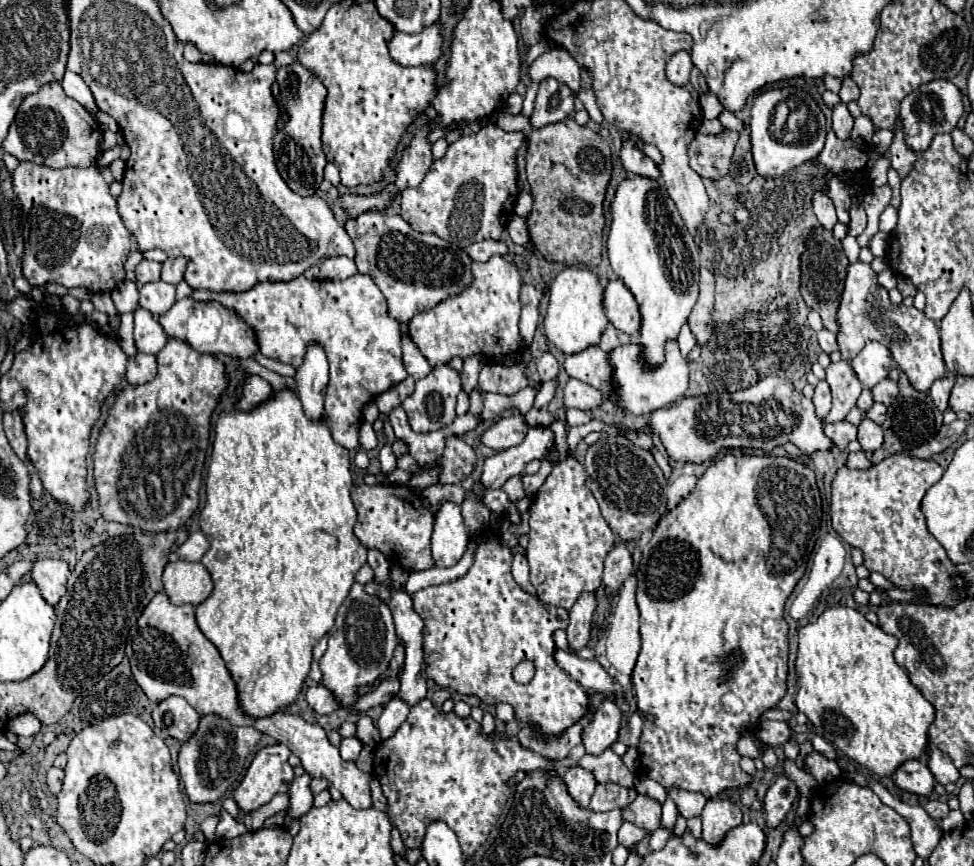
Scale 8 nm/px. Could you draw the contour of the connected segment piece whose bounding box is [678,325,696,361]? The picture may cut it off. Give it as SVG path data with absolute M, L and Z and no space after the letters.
M684 325L682 327L682 331L680 331L680 337L678 337L678 347L680 347L680 351L682 351L682 355L684 355L684 359L688 361L688 353L692 351L692 347L696 345L696 341L694 341L694 335L692 335L692 331L690 331L690 327L688 325Z

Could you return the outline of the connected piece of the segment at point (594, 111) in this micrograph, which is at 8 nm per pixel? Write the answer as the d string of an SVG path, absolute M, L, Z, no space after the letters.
M582 69L582 91L578 93L578 99L584 103L584 107L588 109L592 121L596 123L604 123L604 117L594 101L594 93L592 93L592 79L590 79L590 73L586 69Z

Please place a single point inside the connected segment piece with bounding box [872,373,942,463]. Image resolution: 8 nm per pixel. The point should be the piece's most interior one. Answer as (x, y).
(914, 420)

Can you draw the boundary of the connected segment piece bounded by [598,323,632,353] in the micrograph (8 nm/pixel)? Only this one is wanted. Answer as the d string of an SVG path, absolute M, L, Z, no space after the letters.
M608 323L608 327L606 327L606 331L604 331L604 335L602 335L598 347L600 347L602 351L610 353L612 349L616 349L616 347L620 347L620 345L626 345L626 343L630 343L630 341L632 341L630 335L618 331L612 323Z

